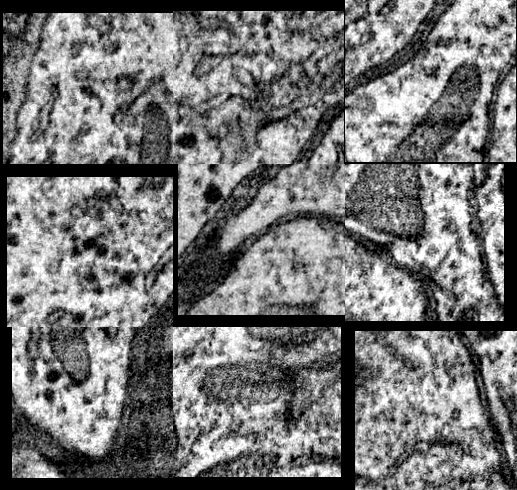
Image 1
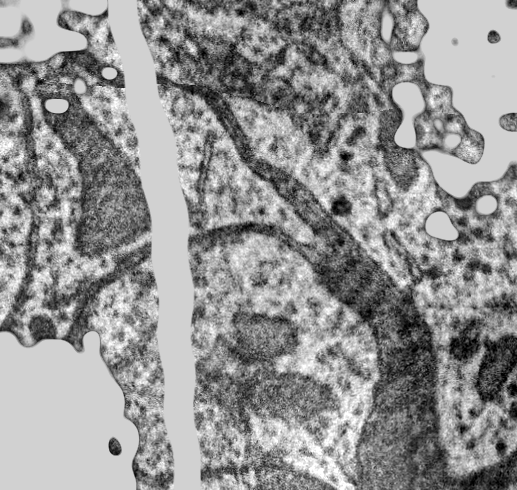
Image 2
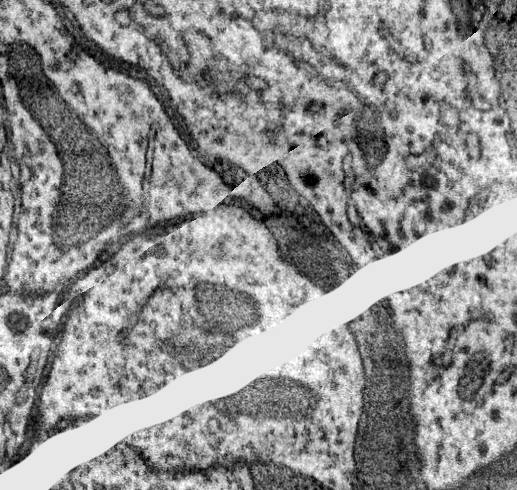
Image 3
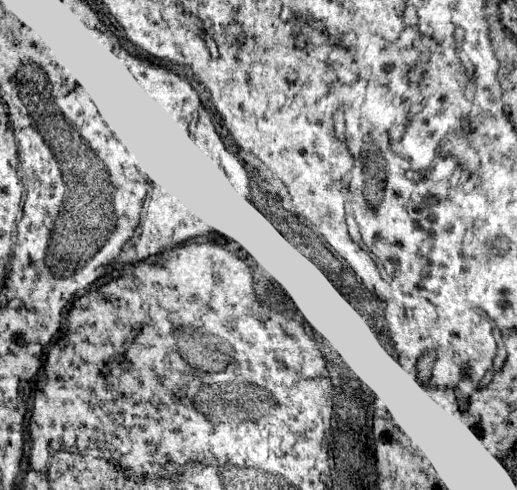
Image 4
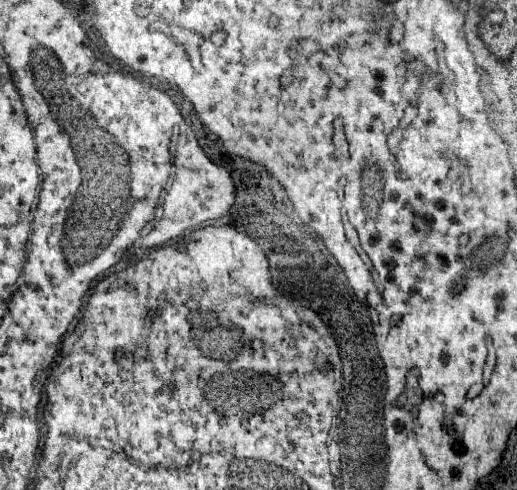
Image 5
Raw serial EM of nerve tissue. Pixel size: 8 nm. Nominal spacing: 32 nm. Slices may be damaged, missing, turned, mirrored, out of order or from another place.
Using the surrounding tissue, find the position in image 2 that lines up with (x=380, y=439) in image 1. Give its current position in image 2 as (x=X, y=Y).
(x=148, y=440)

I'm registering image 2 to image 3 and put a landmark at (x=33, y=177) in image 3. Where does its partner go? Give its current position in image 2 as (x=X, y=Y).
(x=53, y=188)

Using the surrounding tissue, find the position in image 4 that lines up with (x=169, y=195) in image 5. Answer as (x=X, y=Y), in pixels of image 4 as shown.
(x=148, y=213)

